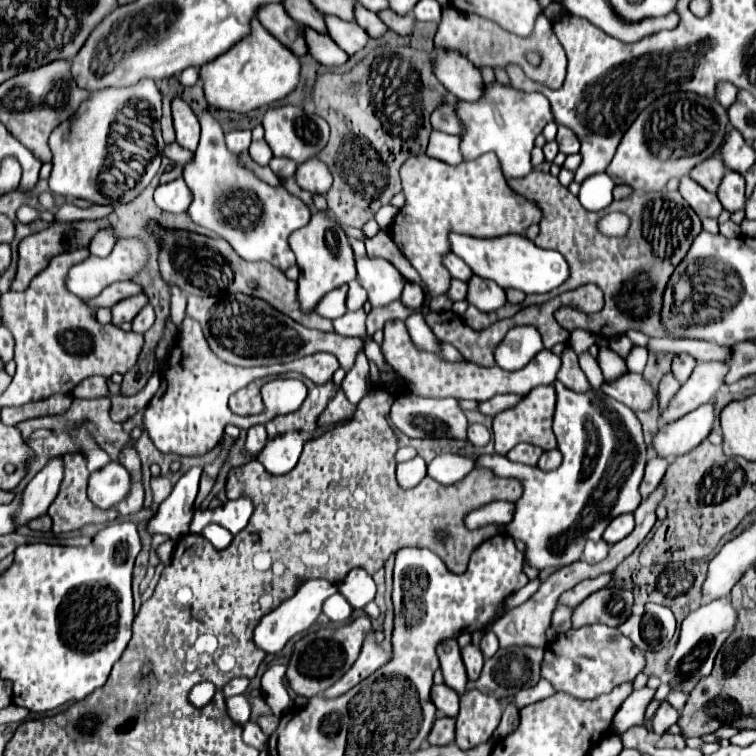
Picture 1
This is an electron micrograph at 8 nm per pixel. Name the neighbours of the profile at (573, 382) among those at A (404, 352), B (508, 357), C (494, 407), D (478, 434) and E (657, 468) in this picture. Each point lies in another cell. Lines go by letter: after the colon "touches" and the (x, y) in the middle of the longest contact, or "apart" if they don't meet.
A: touches (559, 368)
B: apart
C: apart
D: apart
E: apart

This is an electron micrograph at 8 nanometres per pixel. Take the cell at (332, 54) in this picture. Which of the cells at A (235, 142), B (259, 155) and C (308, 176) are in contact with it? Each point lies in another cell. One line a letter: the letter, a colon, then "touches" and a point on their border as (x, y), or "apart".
A: apart
B: apart
C: apart

